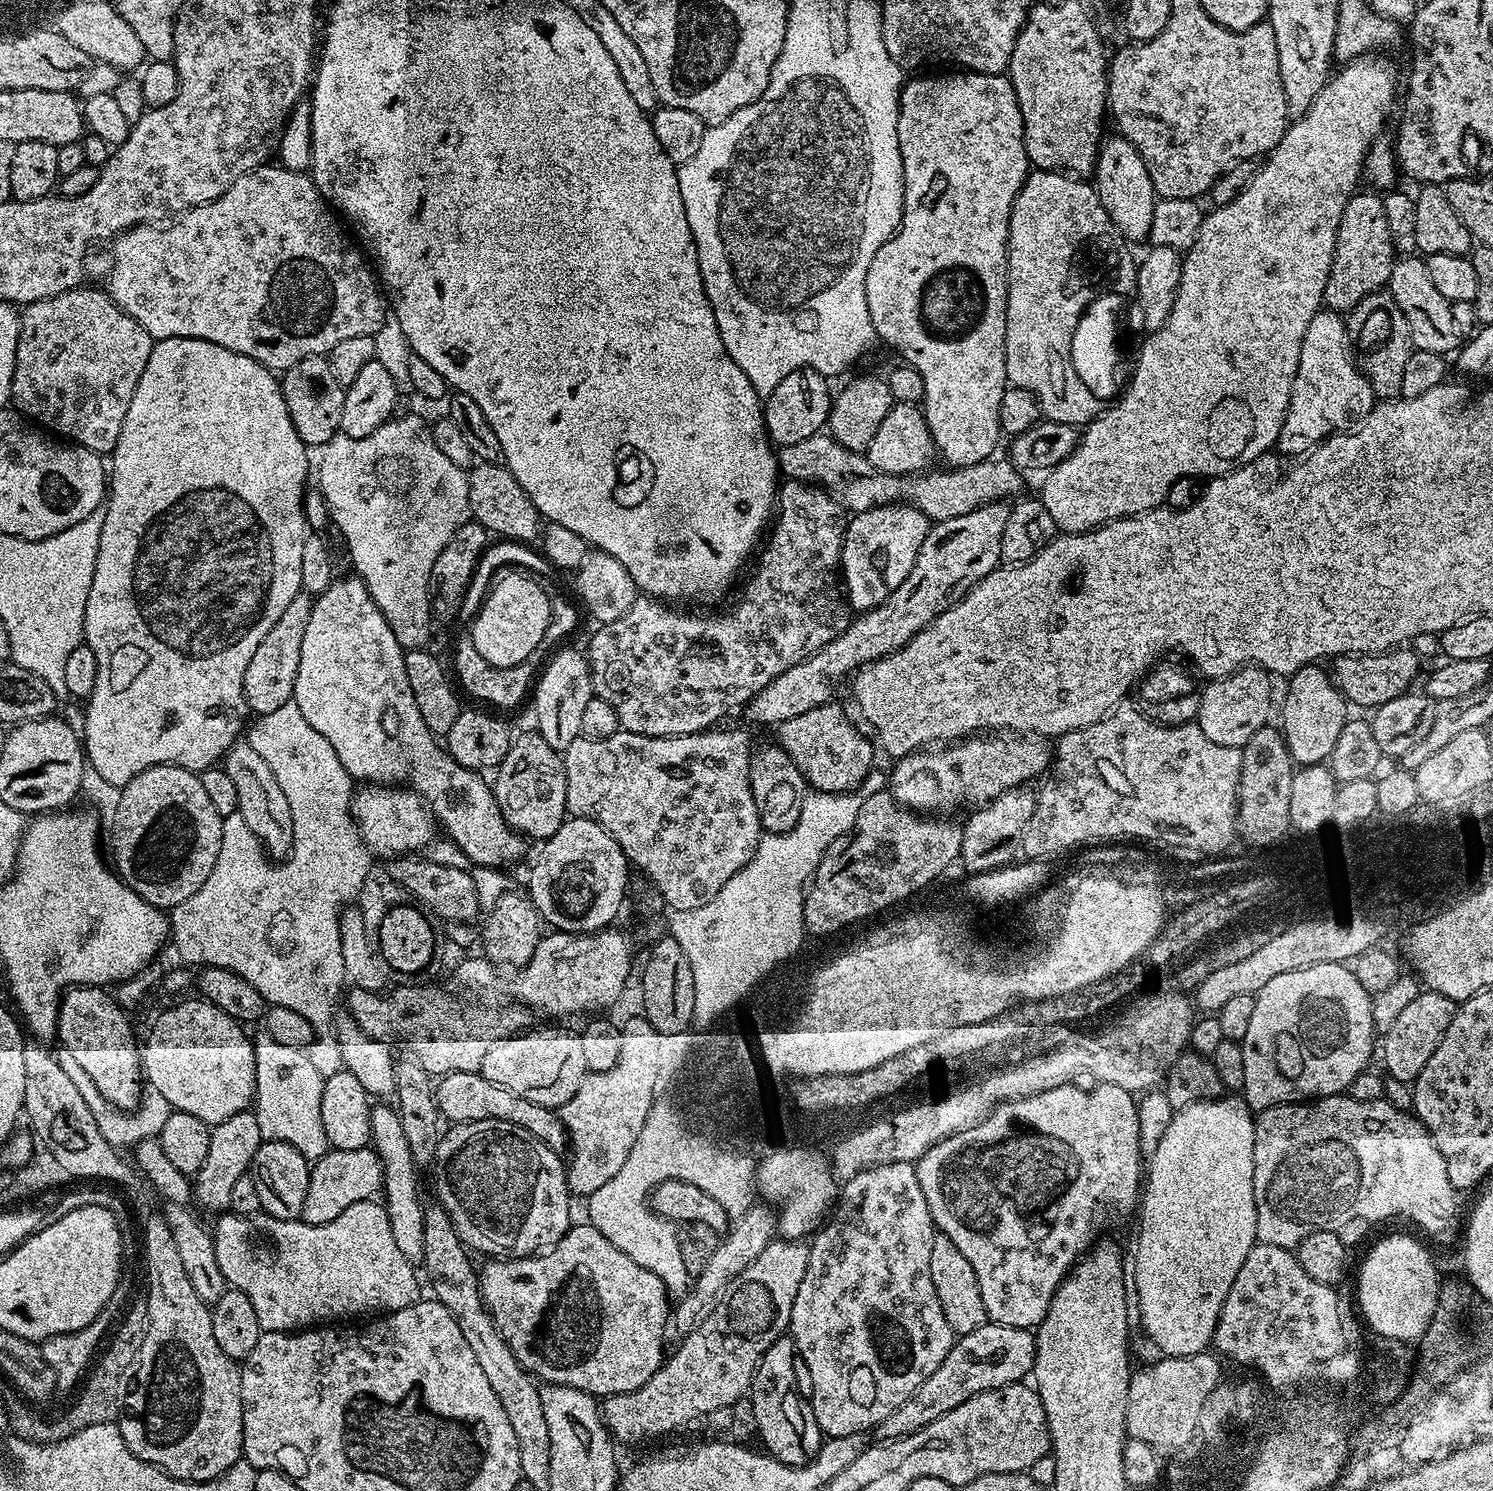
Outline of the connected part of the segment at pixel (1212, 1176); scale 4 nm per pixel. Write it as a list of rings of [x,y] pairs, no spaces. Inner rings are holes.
[[[1225,1094],[1219,1100],[1199,1100],[1193,1104],[1187,1104],[1185,1108],[1179,1109],[1173,1115],[1170,1126],[1166,1126],[1166,1132],[1162,1134],[1162,1140],[1158,1142],[1158,1150],[1154,1150],[1154,1154],[1146,1164],[1146,1179],[1142,1184],[1142,1199],[1138,1204],[1138,1216],[1140,1212],[1140,1233],[1136,1236],[1136,1261],[1131,1261],[1130,1276],[1136,1279],[1136,1288],[1134,1284],[1134,1300],[1140,1303],[1140,1324],[1144,1327],[1144,1332],[1150,1339],[1156,1343],[1156,1348],[1160,1354],[1164,1356],[1188,1356],[1196,1355],[1205,1351],[1212,1344],[1212,1335],[1216,1329],[1216,1323],[1220,1317],[1222,1310],[1222,1302],[1226,1302],[1226,1294],[1230,1294],[1230,1286],[1234,1286],[1234,1278],[1238,1278],[1238,1270],[1242,1270],[1242,1262],[1246,1262],[1246,1254],[1250,1254],[1250,1250],[1257,1244],[1256,1239],[1256,1207],[1254,1206],[1254,1150],[1252,1149],[1252,1134],[1254,1131],[1254,1116],[1243,1099],[1236,1094]]]

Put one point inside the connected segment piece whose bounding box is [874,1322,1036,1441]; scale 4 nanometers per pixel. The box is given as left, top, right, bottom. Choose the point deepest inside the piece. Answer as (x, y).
(995, 1355)

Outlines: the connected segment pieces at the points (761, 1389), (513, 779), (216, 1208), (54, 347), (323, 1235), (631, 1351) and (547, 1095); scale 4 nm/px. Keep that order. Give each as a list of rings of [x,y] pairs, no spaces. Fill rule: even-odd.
[[[791,1337],[774,1340],[759,1360],[748,1398],[756,1416],[757,1435],[765,1451],[783,1464],[794,1466],[807,1464],[824,1441],[811,1403],[805,1395],[794,1392],[798,1384],[796,1368],[798,1372],[798,1353]]]
[[[536,730],[524,732],[513,739],[506,758],[495,769],[492,792],[504,820],[529,841],[543,842],[552,837],[566,819],[566,770],[561,753],[550,748]]]
[[[255,1111],[239,1112],[234,1114],[234,1118],[226,1118],[226,1122],[215,1125],[210,1134],[210,1151],[206,1153],[206,1162],[194,1177],[195,1203],[200,1203],[211,1214],[223,1213],[228,1208],[234,1185],[238,1183],[238,1178],[242,1178],[251,1169],[252,1159],[254,1154],[258,1154],[261,1143]]]
[[[81,286],[72,288],[68,292],[63,292],[50,298],[42,298],[33,304],[23,305],[20,312],[20,337],[18,338],[18,354],[16,355],[16,365],[14,366],[14,382],[12,383],[12,399],[15,411],[23,414],[29,421],[37,420],[45,429],[67,438],[73,444],[80,444],[92,452],[101,454],[111,454],[116,449],[118,434],[122,434],[122,418],[126,418],[126,410],[130,410],[130,398],[134,398],[134,390],[138,390],[138,378],[142,378],[142,370],[146,370],[146,362],[150,362],[150,350],[153,346],[153,338],[148,331],[140,325],[137,320],[130,318],[117,306],[107,291],[96,288]]]
[[[375,1199],[360,1200],[353,1205],[346,1207],[338,1218],[332,1222],[325,1222],[322,1225],[308,1225],[303,1220],[279,1220],[269,1216],[267,1212],[261,1210],[254,1216],[238,1216],[235,1212],[228,1210],[215,1217],[216,1228],[211,1229],[212,1241],[214,1242],[214,1254],[218,1254],[218,1270],[222,1270],[225,1281],[231,1287],[236,1288],[246,1298],[250,1298],[250,1303],[254,1305],[254,1314],[258,1314],[258,1326],[261,1332],[295,1332],[297,1330],[307,1330],[315,1324],[332,1322],[334,1318],[348,1318],[350,1316],[374,1316],[378,1313],[387,1314],[405,1309],[406,1306],[414,1305],[422,1298],[420,1292],[420,1282],[413,1270],[413,1263],[405,1258],[402,1250],[398,1248],[394,1240],[393,1231],[390,1230],[390,1218],[384,1209],[383,1203]]]
[[[573,1223],[551,1248],[518,1260],[492,1258],[478,1272],[481,1298],[517,1362],[537,1381],[565,1384],[594,1397],[638,1390],[665,1362],[664,1327],[670,1324],[668,1287],[622,1254],[593,1224]]]
[[[539,1026],[504,1040],[496,1040],[482,1060],[479,1072],[490,1078],[494,1086],[506,1086],[506,1090],[518,1094],[518,1098],[526,1098],[553,1110],[558,1110],[574,1098],[574,1090],[578,1090],[589,1073],[579,1034]]]

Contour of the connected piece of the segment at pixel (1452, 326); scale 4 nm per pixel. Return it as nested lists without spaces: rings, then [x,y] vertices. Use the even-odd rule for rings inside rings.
[[[1401,255],[1392,265],[1386,288],[1410,326],[1413,349],[1421,348],[1441,354],[1455,353],[1473,335],[1477,327],[1473,302],[1454,302],[1450,298],[1442,298],[1442,294],[1434,290],[1428,265],[1419,255]]]

